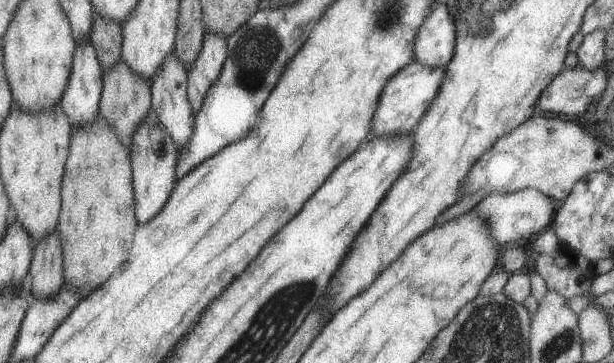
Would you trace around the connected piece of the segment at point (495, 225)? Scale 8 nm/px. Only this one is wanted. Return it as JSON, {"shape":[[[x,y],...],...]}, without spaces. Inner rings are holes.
{"shape":[[[528,188],[518,190],[512,193],[492,193],[486,195],[476,207],[473,207],[474,213],[480,215],[488,225],[492,241],[498,245],[504,243],[522,243],[528,244],[533,237],[542,233],[551,226],[551,219],[554,213],[554,199],[542,195],[540,191]]]}

